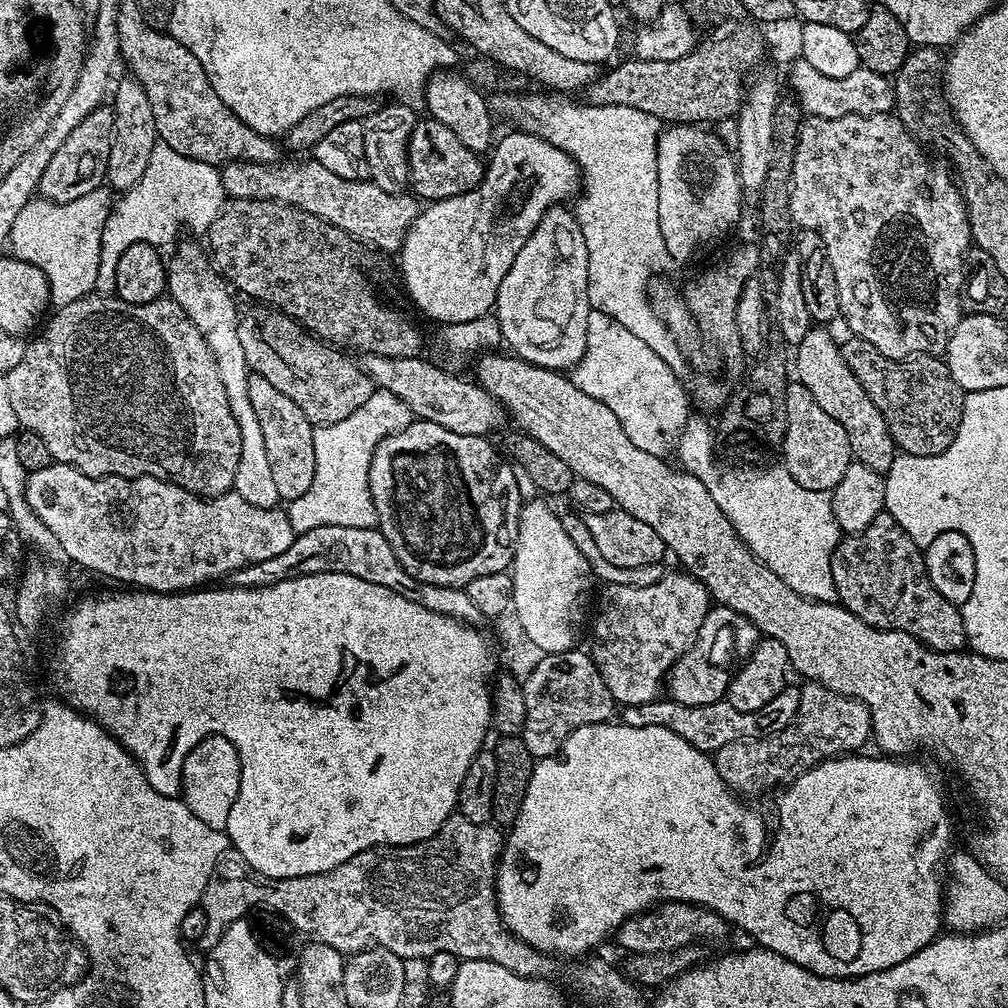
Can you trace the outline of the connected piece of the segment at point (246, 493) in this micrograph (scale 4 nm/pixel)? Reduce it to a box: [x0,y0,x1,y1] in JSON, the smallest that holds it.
[166,241,281,507]

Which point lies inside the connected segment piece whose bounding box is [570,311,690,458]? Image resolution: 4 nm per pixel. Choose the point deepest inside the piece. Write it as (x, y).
(616, 367)

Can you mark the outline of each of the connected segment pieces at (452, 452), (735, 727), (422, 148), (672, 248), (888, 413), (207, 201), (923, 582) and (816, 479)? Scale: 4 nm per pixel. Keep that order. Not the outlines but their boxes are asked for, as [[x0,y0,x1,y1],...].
[[368,418,522,588],[622,687,801,754],[408,118,486,202],[656,123,740,261],[840,335,966,456],[96,138,227,295],[832,514,967,652],[782,382,854,493]]

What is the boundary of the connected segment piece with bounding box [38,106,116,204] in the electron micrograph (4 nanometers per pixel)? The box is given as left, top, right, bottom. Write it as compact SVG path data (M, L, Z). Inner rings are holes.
M101 106L93 110L74 130L70 130L70 138L58 146L58 154L50 158L50 166L46 166L46 174L40 179L39 195L45 200L62 202L82 198L82 194L90 194L105 183L110 162L110 146L112 132L116 129L116 118L113 109Z

